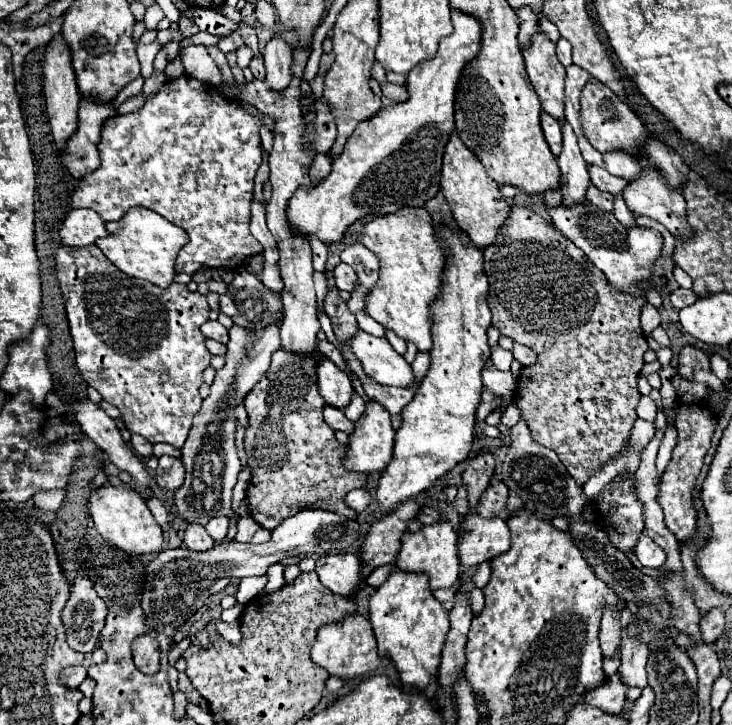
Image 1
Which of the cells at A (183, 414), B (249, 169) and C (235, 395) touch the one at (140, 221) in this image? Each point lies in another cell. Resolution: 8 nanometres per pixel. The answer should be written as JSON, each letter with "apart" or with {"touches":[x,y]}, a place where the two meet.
{"A":{"touches":[128,274]},"B":{"touches":[163,218]},"C":"apart"}

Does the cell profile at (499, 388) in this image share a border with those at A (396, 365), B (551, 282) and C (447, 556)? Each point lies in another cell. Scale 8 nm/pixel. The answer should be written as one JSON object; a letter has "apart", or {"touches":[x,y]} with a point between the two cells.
{"A":"apart","B":{"touches":[515,387]},"C":"apart"}

